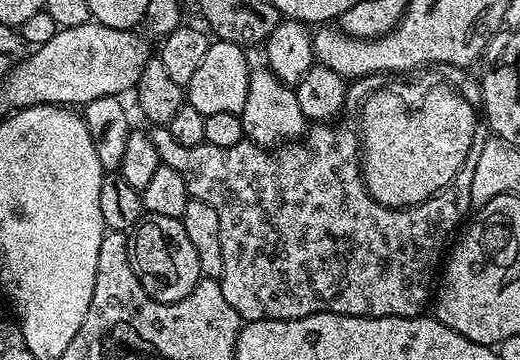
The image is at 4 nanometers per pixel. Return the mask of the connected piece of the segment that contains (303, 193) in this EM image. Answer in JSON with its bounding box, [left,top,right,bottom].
[150,125,477,323]

